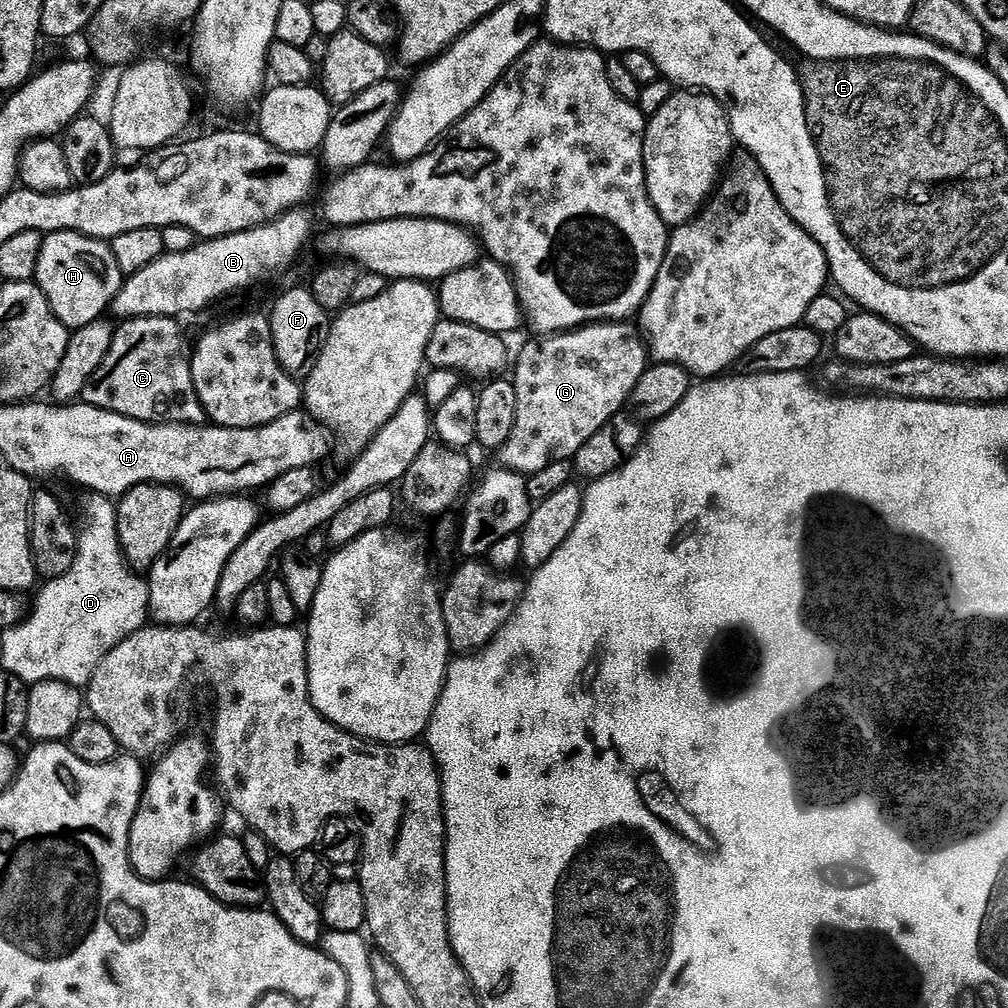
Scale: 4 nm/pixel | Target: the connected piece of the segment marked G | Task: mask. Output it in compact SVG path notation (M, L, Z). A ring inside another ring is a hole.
M597 322L594 324L585 324L582 328L573 328L566 332L558 332L555 334L544 334L540 340L532 340L520 352L520 357L515 357L514 368L516 364L516 376L514 375L514 383L516 393L518 394L518 418L514 422L514 431L510 434L510 438L506 438L506 446L498 449L500 456L499 463L503 467L509 468L511 472L518 472L521 476L529 478L536 472L547 468L548 464L558 463L560 461L571 461L578 450L582 450L582 446L588 439L594 438L594 434L598 434L598 430L602 430L602 426L606 426L606 422L610 422L610 418L621 415L625 411L629 398L634 394L634 386L638 386L638 382L642 378L642 374L650 366L650 349L637 325L632 322Z

